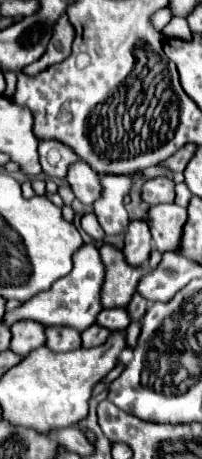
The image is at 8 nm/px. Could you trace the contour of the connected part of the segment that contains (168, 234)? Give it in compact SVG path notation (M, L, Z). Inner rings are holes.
M178 204L150 206L144 222L150 228L156 248L160 252L174 252L178 248L178 238L186 222L186 208Z

